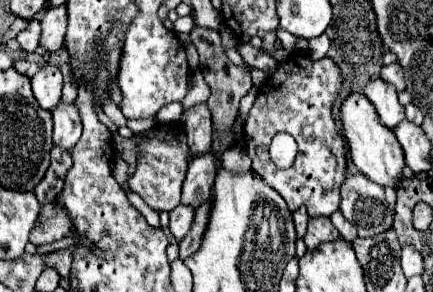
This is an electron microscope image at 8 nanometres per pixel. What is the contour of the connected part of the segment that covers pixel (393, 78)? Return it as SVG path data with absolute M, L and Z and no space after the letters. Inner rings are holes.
M398 63L382 67L380 79L386 81L386 83L390 83L390 85L394 85L396 91L404 91L404 73L402 73L402 67Z

